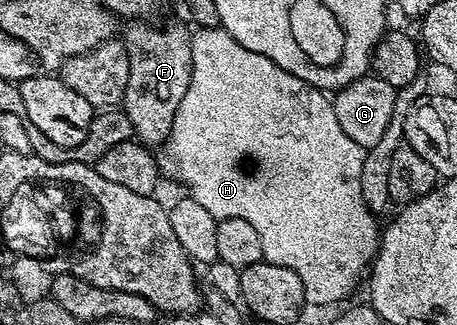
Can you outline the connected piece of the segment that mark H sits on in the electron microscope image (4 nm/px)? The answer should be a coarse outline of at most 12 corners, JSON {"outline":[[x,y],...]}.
{"outline":[[221,26],[163,176],[244,217],[307,304],[367,274],[367,148]]}

